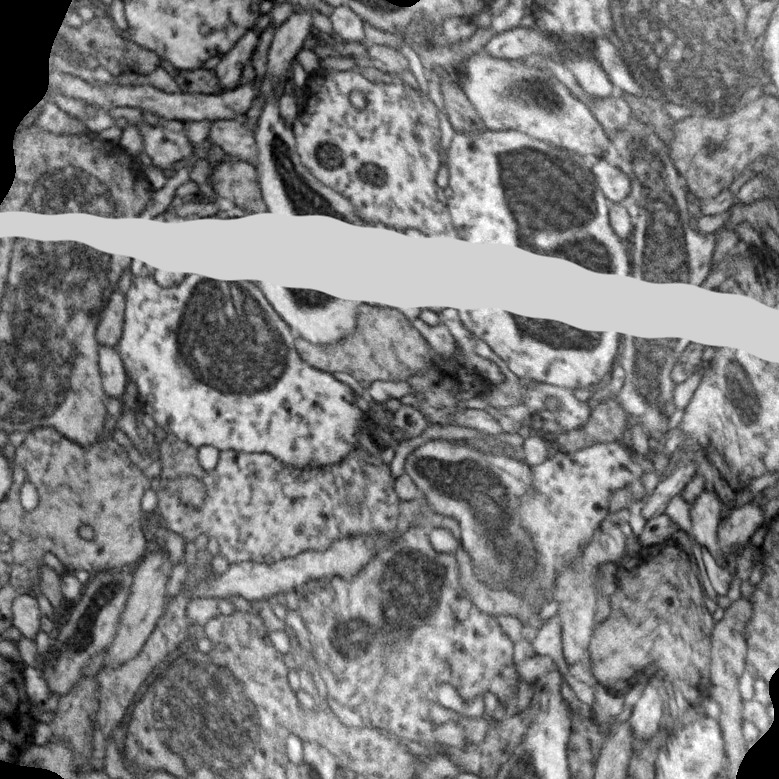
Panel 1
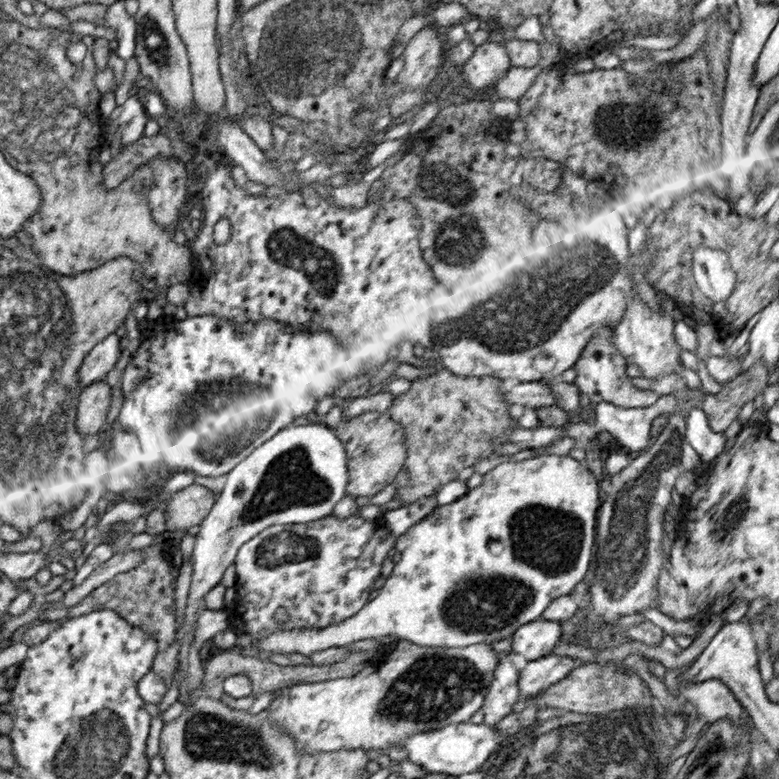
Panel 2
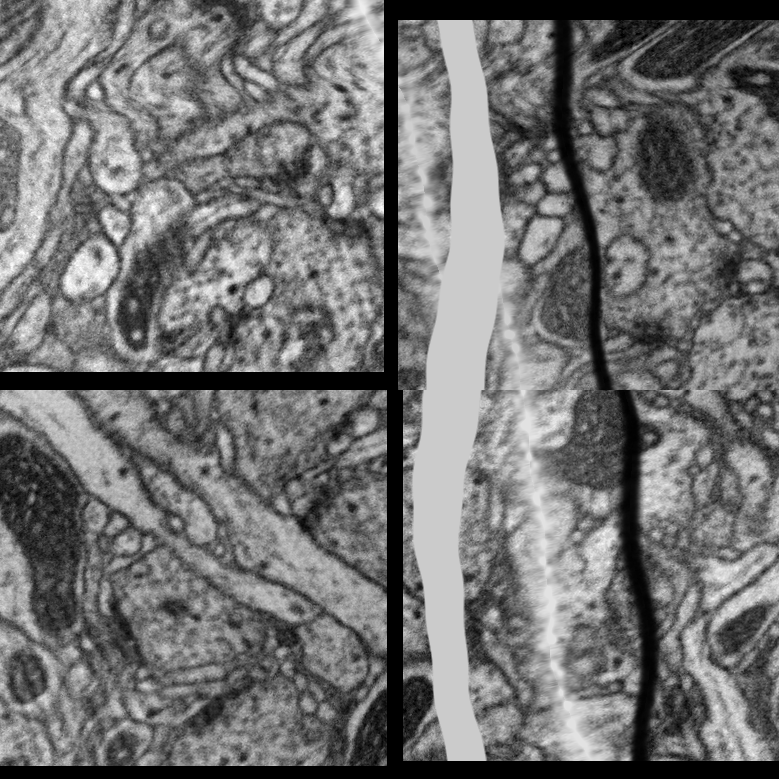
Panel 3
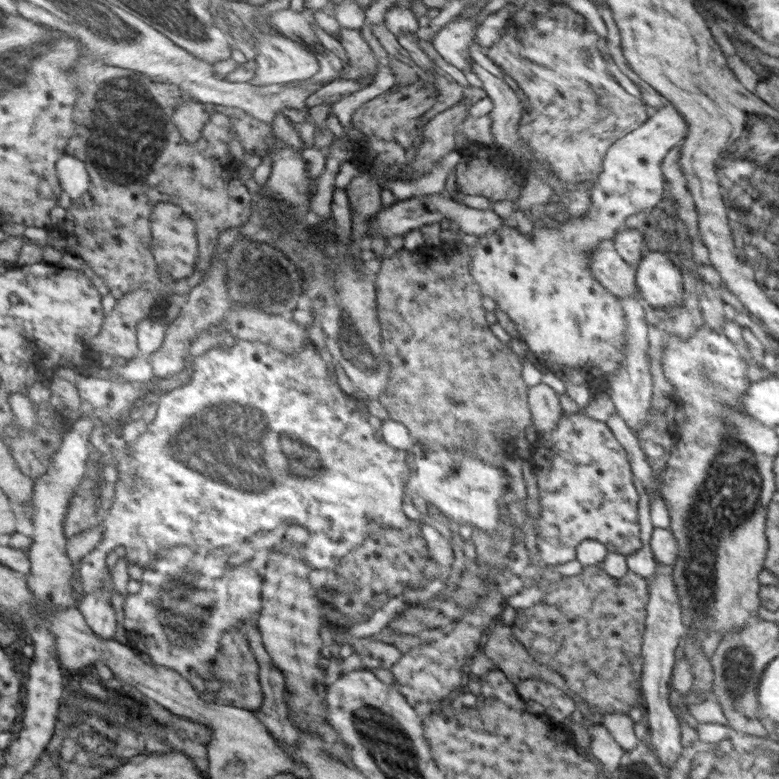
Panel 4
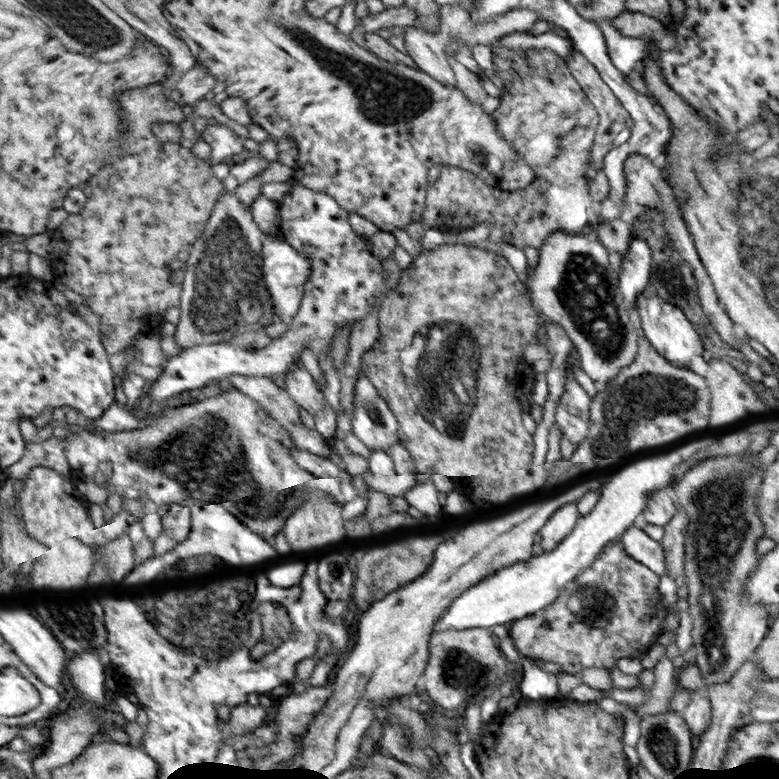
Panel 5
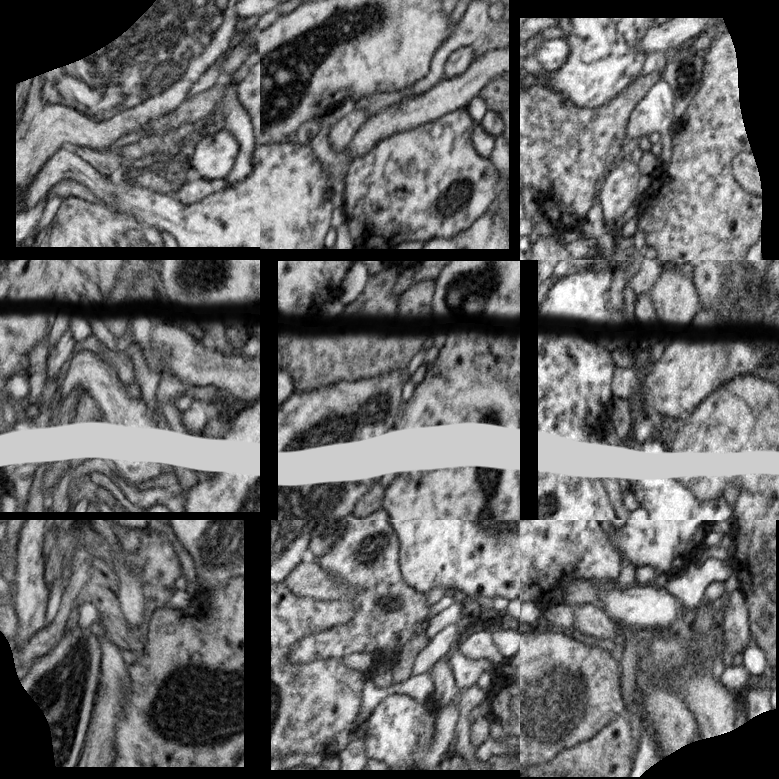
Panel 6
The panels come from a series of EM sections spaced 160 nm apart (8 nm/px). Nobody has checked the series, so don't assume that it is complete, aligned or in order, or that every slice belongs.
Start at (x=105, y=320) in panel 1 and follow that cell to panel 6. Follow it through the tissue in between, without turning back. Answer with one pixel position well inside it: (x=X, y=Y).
(x=674, y=296)

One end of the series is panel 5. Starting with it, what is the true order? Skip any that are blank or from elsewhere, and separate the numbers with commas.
5, 3, 4, 6, 2, 1

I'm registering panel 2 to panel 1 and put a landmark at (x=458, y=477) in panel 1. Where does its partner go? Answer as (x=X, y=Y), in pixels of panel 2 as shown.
(x=491, y=332)

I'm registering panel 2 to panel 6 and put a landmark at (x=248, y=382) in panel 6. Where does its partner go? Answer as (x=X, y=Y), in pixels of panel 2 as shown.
(x=547, y=384)

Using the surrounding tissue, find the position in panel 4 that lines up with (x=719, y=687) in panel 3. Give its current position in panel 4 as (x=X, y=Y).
(x=74, y=696)

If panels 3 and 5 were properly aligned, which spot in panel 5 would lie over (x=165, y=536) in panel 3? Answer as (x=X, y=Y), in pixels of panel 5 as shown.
(x=601, y=535)

